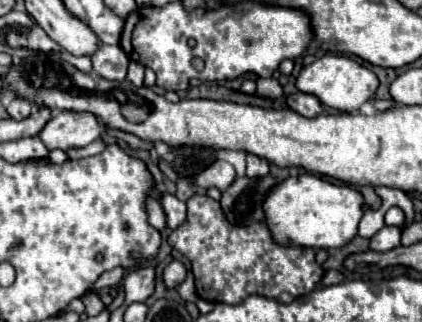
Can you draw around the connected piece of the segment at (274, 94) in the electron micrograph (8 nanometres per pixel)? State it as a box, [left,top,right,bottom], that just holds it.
[257,78,283,98]

